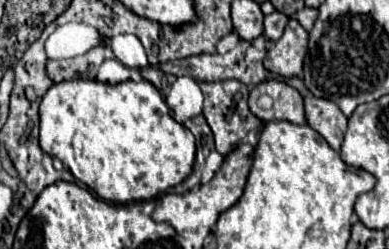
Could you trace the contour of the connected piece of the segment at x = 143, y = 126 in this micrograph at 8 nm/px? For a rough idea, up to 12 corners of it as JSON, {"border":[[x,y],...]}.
{"border":[[60,81],[40,147],[112,203],[182,183],[194,135],[148,81]]}

